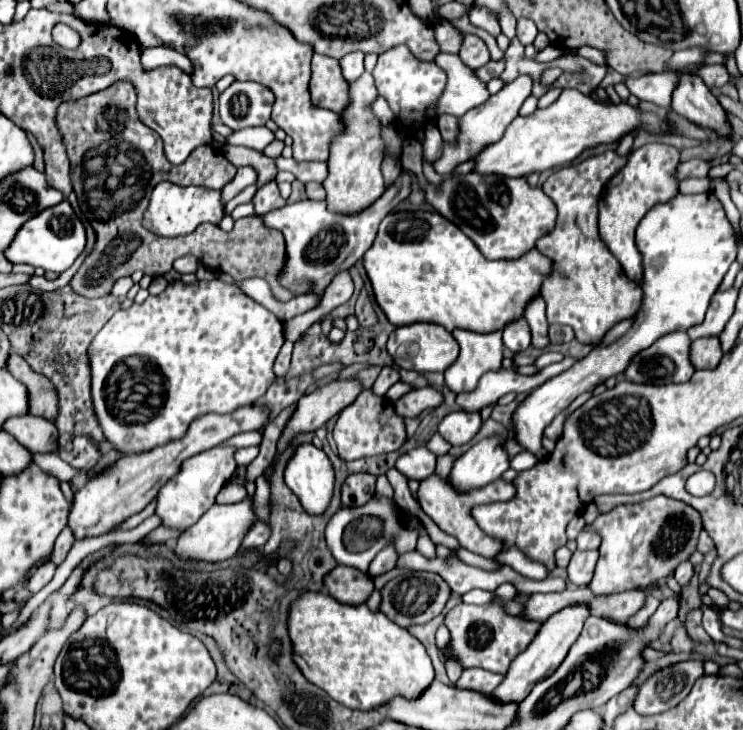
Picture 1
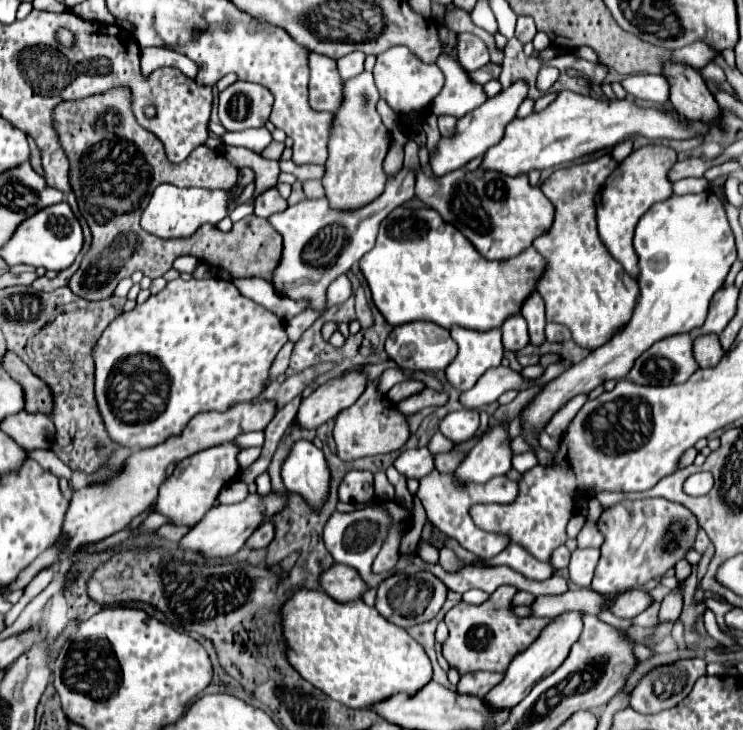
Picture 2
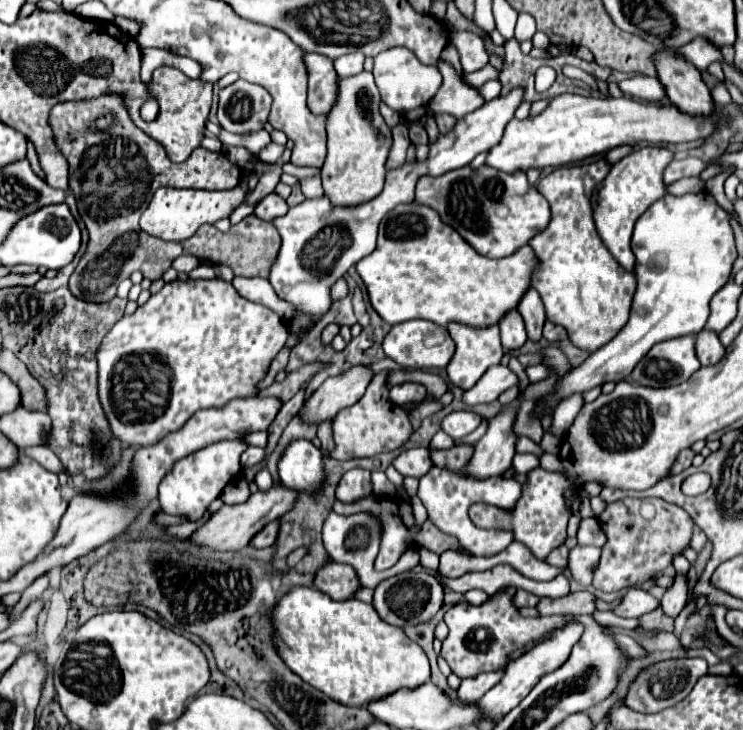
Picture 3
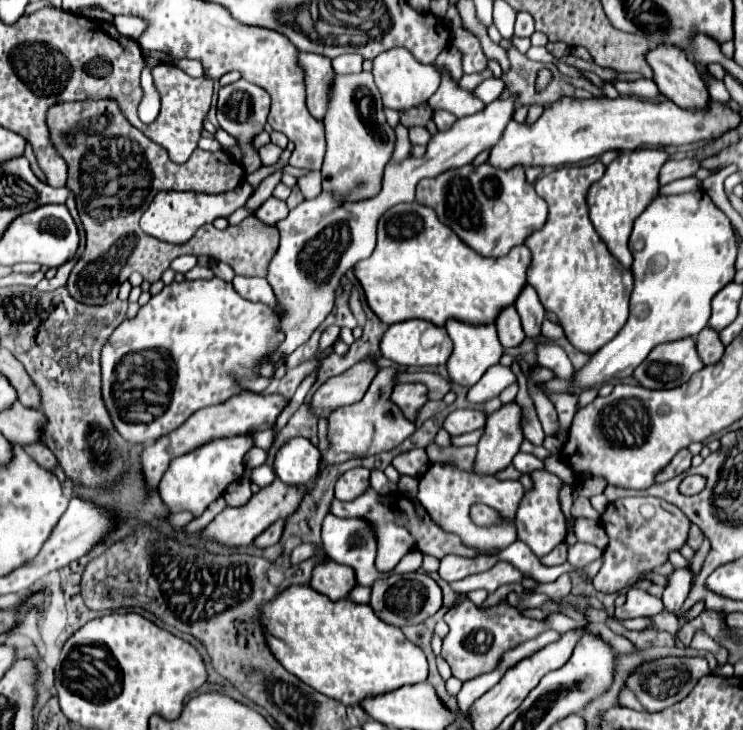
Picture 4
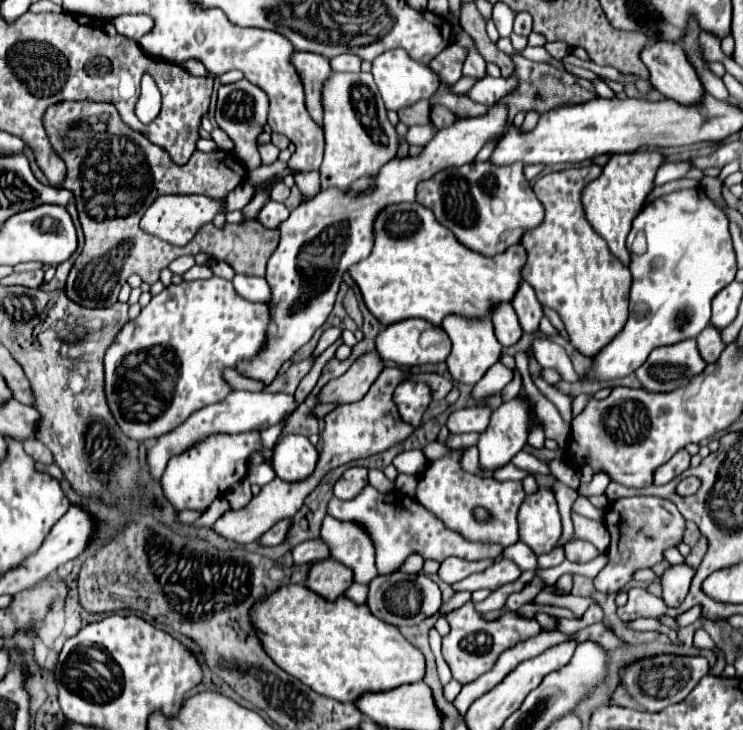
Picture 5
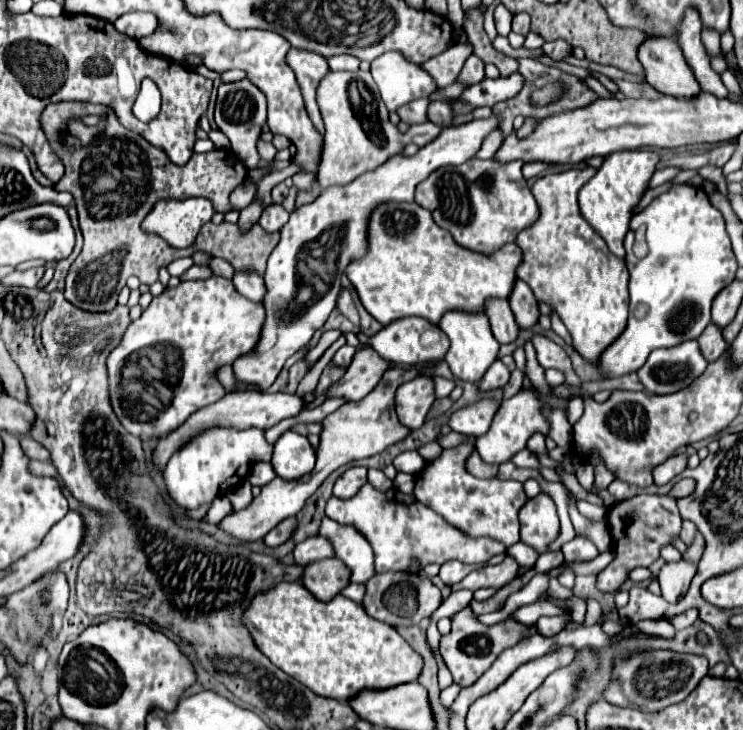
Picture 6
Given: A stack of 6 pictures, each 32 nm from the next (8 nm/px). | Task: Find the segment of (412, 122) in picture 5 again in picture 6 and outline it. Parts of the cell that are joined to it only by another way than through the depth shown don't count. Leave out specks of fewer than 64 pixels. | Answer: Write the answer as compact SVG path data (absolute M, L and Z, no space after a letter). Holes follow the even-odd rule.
M416 100L414 104L406 104L398 110L398 116L402 122L408 122L408 126L412 124L422 124L422 122L428 122L428 104L430 100Z

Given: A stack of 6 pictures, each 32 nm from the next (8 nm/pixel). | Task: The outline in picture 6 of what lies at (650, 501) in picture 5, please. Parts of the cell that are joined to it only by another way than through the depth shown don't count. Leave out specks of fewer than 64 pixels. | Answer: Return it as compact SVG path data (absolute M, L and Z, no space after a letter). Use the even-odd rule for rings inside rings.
M670 492L668 496L634 496L628 500L620 500L614 506L608 508L608 524L612 534L612 554L614 560L596 576L596 588L602 592L618 592L626 582L628 574L634 568L650 566L660 558L660 550L668 544L672 544L674 538L680 536L682 530L682 516L678 512L678 506L674 502L676 494ZM616 524L622 526L624 532L618 532L616 538Z

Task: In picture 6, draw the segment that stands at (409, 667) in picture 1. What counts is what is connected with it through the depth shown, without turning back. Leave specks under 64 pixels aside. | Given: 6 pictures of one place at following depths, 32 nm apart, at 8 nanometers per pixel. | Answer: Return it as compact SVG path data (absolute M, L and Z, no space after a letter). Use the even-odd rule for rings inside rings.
M280 582L272 590L258 594L244 612L244 624L256 640L256 646L288 676L296 678L312 692L348 702L362 690L386 690L404 682L414 682L422 672L422 656L396 632L396 628L368 616L364 608L344 596L330 602L316 600L302 584Z

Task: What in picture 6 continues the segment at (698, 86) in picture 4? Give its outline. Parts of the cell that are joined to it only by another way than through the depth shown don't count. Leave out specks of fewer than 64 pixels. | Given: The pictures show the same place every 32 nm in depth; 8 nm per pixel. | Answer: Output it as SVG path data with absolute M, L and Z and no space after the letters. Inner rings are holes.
M648 38L638 50L638 58L646 70L646 82L658 92L684 100L694 100L702 92L676 40Z

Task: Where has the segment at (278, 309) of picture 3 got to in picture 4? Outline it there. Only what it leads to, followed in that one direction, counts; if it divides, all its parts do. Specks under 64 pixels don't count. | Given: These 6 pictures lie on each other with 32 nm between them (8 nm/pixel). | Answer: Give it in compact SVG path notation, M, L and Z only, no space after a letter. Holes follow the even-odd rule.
M234 276L232 284L234 284L236 292L242 298L250 300L250 302L262 302L262 304L270 306L272 310L276 310L279 307L272 286L268 284L266 278Z

